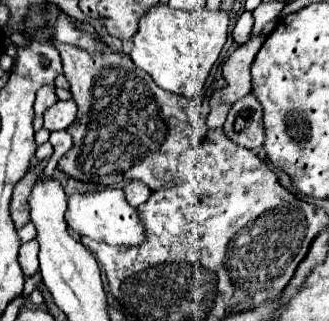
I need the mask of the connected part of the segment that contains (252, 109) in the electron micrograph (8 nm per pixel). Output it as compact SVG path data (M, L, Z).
M245 95L233 103L231 113L225 121L225 133L235 143L263 143L263 107L255 95Z

